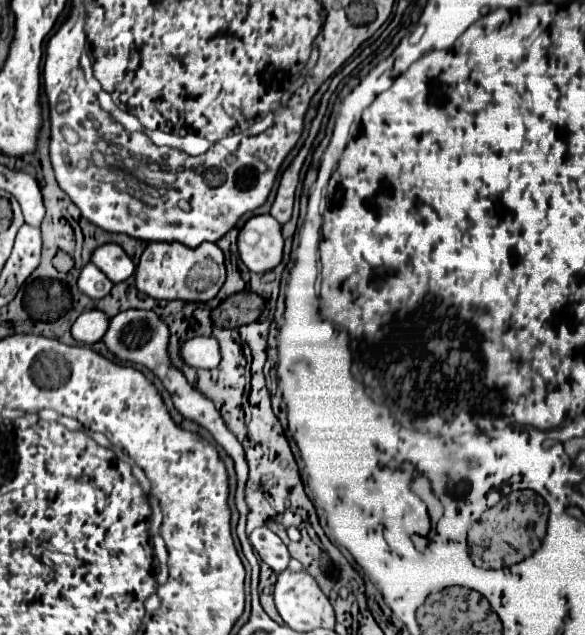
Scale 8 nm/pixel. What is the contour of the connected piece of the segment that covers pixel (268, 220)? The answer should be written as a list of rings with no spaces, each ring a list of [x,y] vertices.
[[[250,216],[238,232],[238,252],[252,272],[266,272],[280,264],[284,240],[280,224],[270,216]]]

